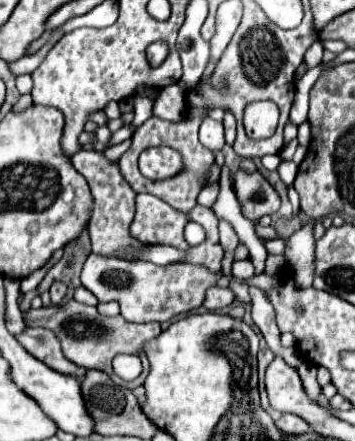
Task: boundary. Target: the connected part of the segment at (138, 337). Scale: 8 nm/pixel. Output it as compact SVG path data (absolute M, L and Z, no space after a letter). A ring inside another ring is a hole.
M74 299L64 303L64 305L50 305L50 307L40 307L40 309L28 309L24 313L24 323L26 325L42 325L46 329L52 329L60 343L62 343L62 351L66 355L68 361L72 361L74 365L78 367L84 367L84 369L100 369L100 371L106 371L110 375L110 379L120 385L120 387L128 387L128 389L134 389L138 385L144 383L144 377L148 375L148 359L144 357L144 353L140 353L144 341L150 341L154 337L160 335L160 323L142 323L142 325L136 325L136 323L128 323L122 319L122 315L118 317L104 317L96 311L96 307L90 307L90 305L84 305L84 303L76 303ZM118 353L128 353L128 355L138 355L140 353L140 359L142 359L142 365L144 365L144 371L140 373L140 379L134 379L134 381L124 381L120 379L114 371L112 371L112 359L118 355Z

